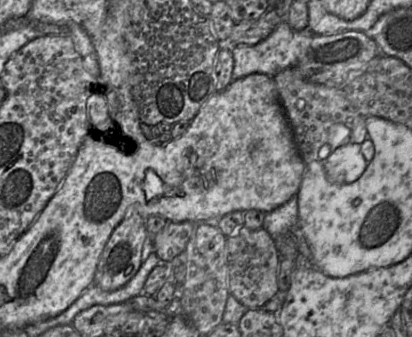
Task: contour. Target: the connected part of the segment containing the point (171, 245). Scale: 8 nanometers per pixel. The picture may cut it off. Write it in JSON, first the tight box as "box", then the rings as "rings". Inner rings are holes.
{"box":[153,222,196,262],"rings":[[[168,222],[153,241],[161,262],[170,262],[183,253],[196,227],[194,222]]]}

